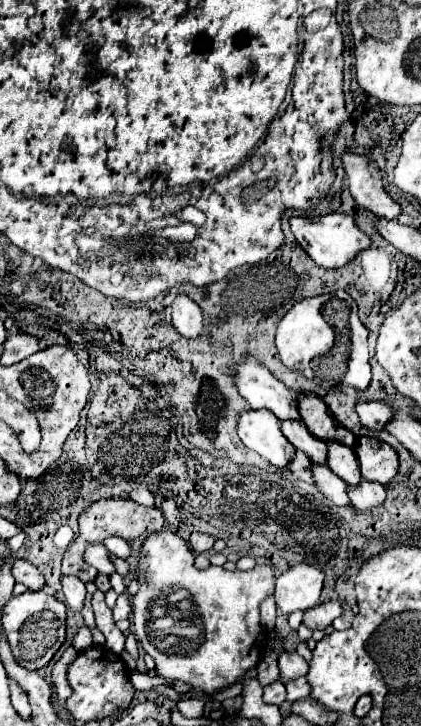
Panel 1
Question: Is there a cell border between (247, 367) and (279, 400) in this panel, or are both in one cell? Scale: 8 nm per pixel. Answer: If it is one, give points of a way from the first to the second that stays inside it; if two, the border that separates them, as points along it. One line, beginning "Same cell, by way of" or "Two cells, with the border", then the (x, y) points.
Same cell, by way of (262, 380), (269, 393)

